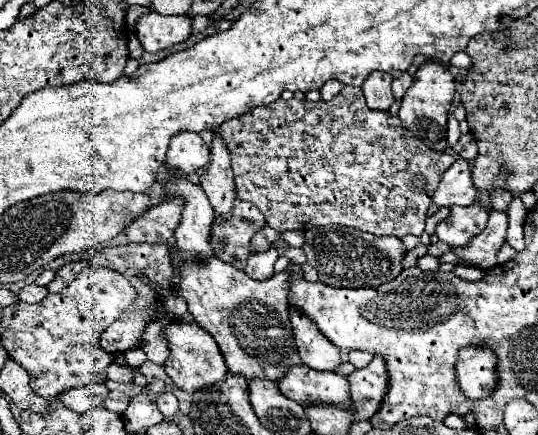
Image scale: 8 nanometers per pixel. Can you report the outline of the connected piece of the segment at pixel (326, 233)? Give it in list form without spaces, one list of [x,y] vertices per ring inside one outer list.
[[[318,227],[306,231],[304,253],[308,263],[318,271],[322,283],[332,287],[378,287],[402,273],[402,259],[408,253],[398,237],[378,237],[352,227]]]

